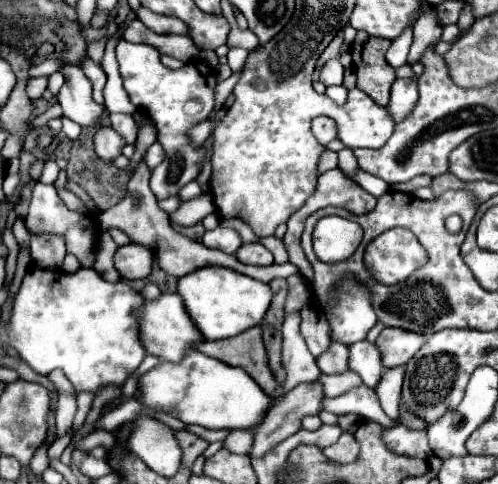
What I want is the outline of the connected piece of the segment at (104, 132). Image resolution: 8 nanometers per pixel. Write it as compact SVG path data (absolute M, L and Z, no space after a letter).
M102 126L102 128L96 130L94 146L96 146L96 154L98 154L108 166L114 166L116 156L122 154L124 140L122 140L120 134L116 134L110 126Z

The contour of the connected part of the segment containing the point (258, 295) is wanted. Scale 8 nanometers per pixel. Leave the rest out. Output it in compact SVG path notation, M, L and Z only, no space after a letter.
M206 266L178 278L176 292L182 296L188 316L206 340L232 338L242 330L256 326L264 318L272 300L272 290L268 284L256 282L254 278L226 266Z

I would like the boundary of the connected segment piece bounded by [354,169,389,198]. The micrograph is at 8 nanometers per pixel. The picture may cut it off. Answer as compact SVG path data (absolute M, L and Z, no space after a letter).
M359 169L354 180L374 197L379 198L389 190L389 185L382 179Z

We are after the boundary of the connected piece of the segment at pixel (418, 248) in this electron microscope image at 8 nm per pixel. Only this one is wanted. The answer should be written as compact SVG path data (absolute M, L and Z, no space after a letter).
M402 227L392 228L374 238L364 254L366 268L382 284L400 284L426 264L426 250L414 234Z

